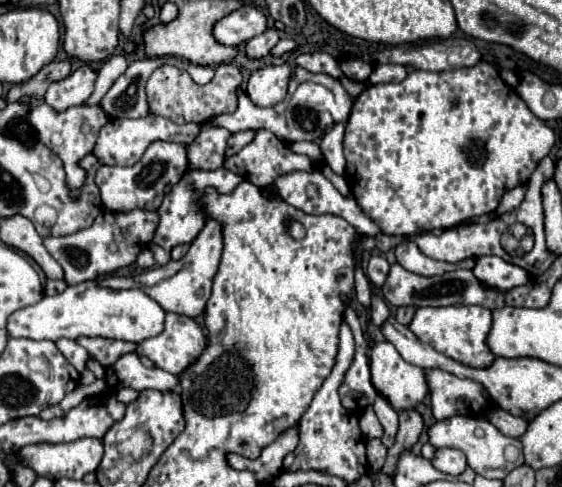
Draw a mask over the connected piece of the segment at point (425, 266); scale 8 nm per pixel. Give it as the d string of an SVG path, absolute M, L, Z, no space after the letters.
M405 240L405 242L397 244L395 246L395 258L405 270L419 274L419 276L439 276L439 274L445 274L445 272L459 268L472 270L475 266L474 258L463 260L457 264L437 262L437 260L425 256L413 240Z

